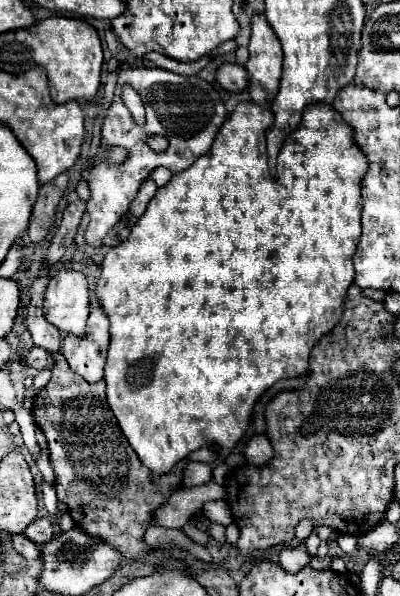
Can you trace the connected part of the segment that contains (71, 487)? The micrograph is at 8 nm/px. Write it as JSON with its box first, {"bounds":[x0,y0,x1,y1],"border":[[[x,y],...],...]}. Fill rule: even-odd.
{"bounds":[32,352,188,560],"border":[[[60,352],[54,356],[50,382],[34,396],[32,410],[36,426],[48,440],[58,502],[66,504],[78,528],[120,548],[124,558],[142,560],[144,554],[152,550],[144,542],[144,532],[156,508],[182,488],[188,458],[178,462],[176,470],[164,476],[146,468],[130,448],[106,402],[104,380],[88,384],[82,376],[70,372]]]}

